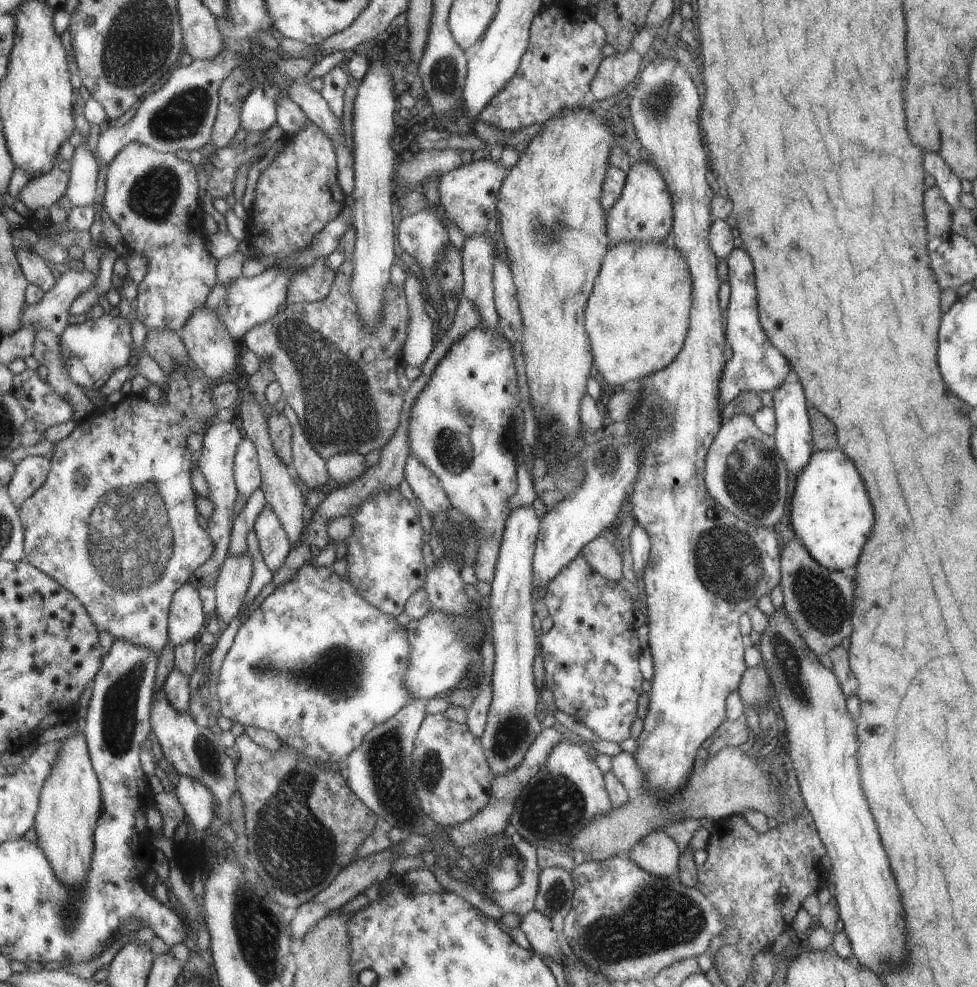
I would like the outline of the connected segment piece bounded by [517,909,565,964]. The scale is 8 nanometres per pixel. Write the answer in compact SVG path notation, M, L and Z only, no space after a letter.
M535 909L517 916L520 920L518 927L525 934L531 950L540 957L549 957L559 964L565 964L565 950L557 943L550 918Z

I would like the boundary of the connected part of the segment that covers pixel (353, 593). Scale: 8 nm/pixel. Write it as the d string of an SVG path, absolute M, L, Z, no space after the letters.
M309 562L303 563L291 579L274 588L264 600L242 622L233 638L231 646L224 655L219 676L217 678L215 694L218 700L218 714L229 718L233 724L239 722L242 726L255 726L275 732L281 742L311 760L320 762L337 762L343 756L348 756L365 738L366 732L378 724L385 723L411 700L410 692L403 682L406 675L410 656L409 637L406 629L397 625L394 616L382 613L374 605L369 604L350 583L347 573L339 575L331 565L317 566Z

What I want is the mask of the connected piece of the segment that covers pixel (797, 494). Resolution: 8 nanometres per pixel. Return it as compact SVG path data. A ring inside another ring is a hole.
M839 448L815 451L796 474L791 496L789 523L797 540L826 569L841 571L855 566L861 546L873 524L873 512L863 482L851 460Z

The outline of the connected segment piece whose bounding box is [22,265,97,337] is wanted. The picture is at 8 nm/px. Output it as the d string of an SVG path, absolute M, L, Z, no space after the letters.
M80 265L78 269L66 271L58 283L45 293L34 305L24 308L22 326L35 325L38 330L52 330L60 337L69 325L69 308L77 296L95 286L97 273L89 272Z

